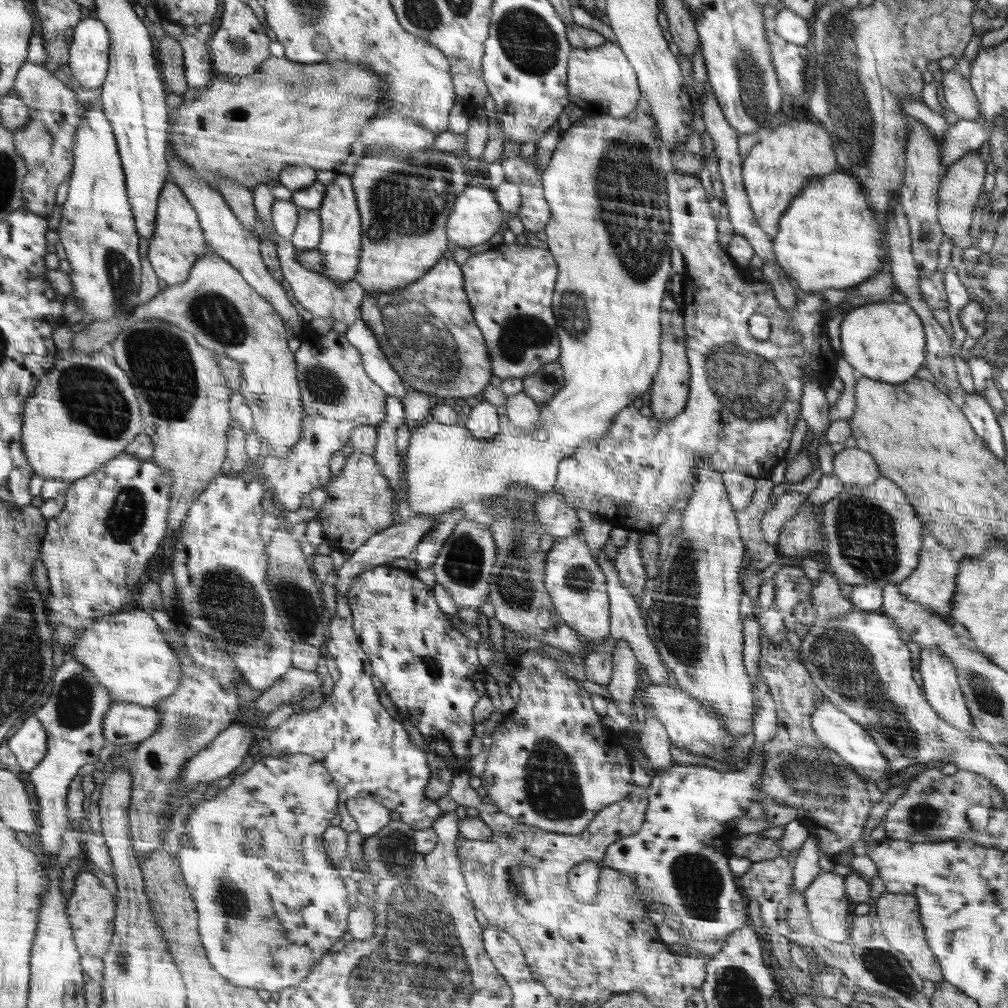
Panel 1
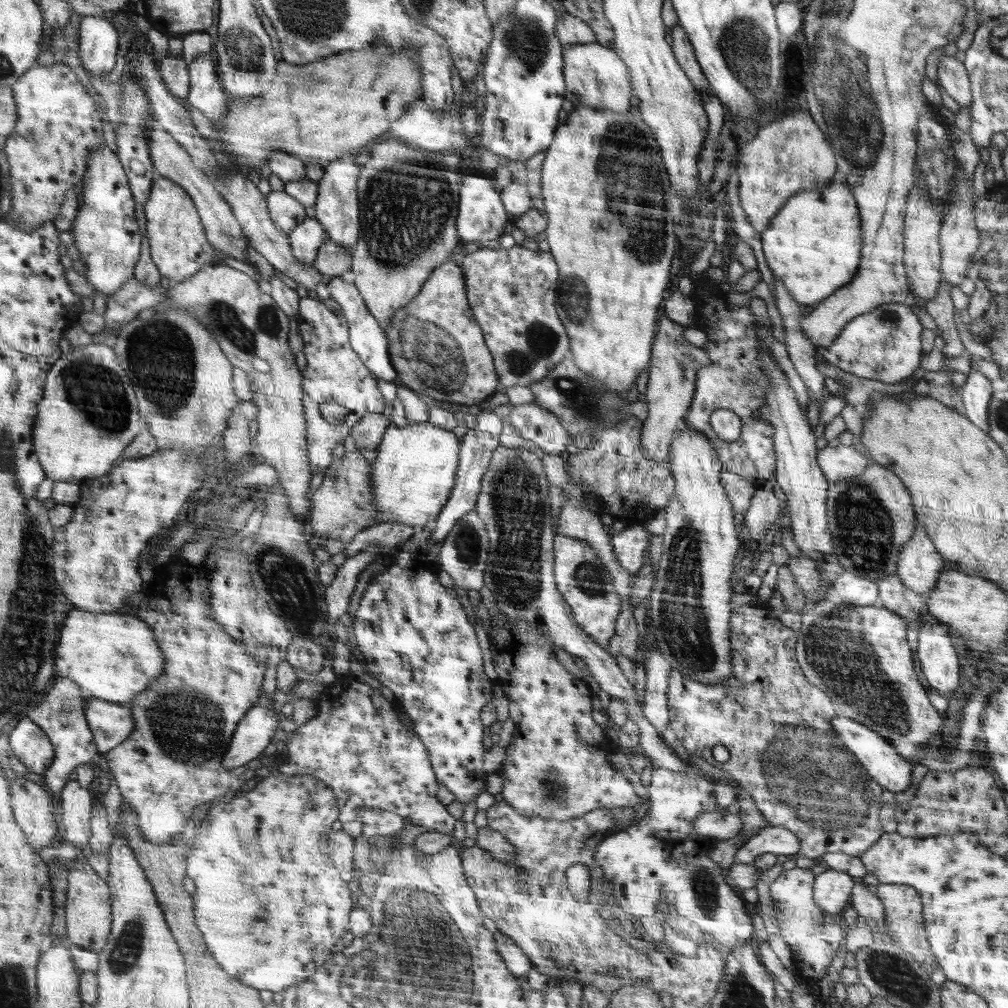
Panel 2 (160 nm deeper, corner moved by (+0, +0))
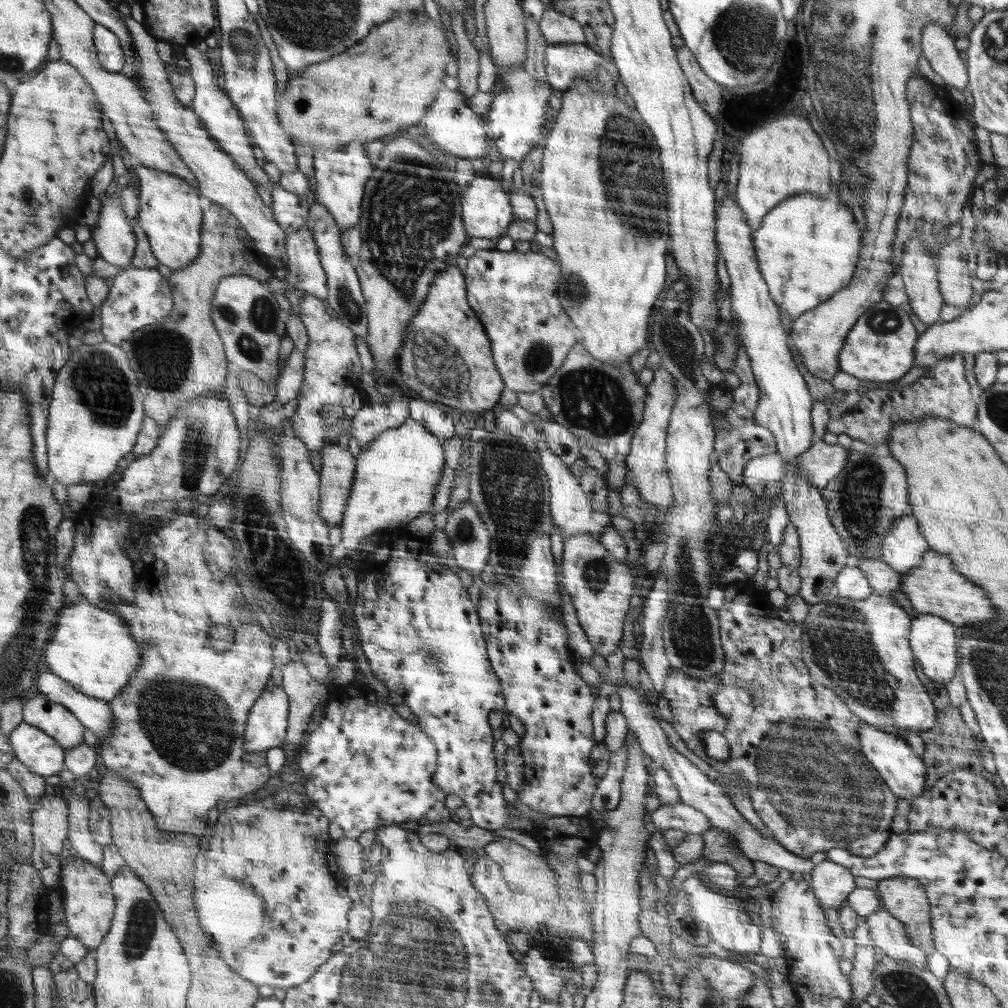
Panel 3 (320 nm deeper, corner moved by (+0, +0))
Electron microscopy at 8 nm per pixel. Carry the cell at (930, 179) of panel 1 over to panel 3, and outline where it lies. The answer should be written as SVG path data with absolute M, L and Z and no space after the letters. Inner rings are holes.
M909 238L899 273L904 281L911 312L918 316L920 322L935 325L942 322L940 309L945 302L941 292L938 292L936 264L930 258L934 252L926 252L922 248L924 245L919 238Z

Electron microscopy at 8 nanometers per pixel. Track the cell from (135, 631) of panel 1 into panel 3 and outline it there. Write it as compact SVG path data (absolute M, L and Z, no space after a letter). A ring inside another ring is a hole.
M83 599L60 611L59 625L47 642L43 658L48 671L71 683L82 694L111 702L140 668L143 650L131 637L130 627L126 628L116 613L100 610Z

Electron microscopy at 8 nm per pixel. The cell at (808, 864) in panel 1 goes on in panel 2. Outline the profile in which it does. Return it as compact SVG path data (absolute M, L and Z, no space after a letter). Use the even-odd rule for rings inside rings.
M795 867L783 871L769 889L774 909L775 919L779 924L779 935L790 945L797 967L797 980L806 986L814 999L823 996L822 983L828 975L832 958L843 949L844 934L842 928L834 921L834 917L816 906L813 900L813 885L815 876L812 868Z

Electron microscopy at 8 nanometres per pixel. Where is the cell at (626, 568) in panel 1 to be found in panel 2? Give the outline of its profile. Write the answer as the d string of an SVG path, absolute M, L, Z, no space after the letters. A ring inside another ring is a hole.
M638 525L625 529L611 539L617 561L633 577L643 567L643 554L652 538L648 530Z

